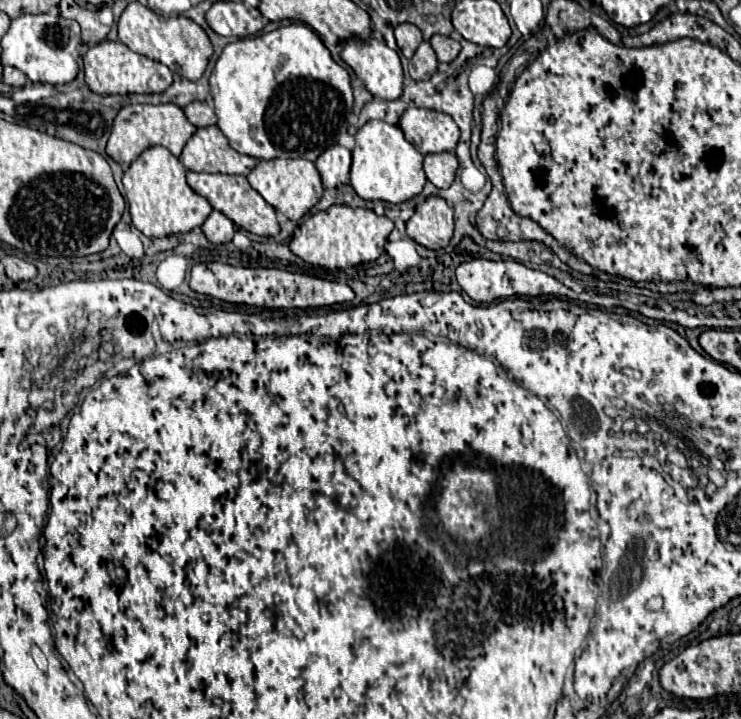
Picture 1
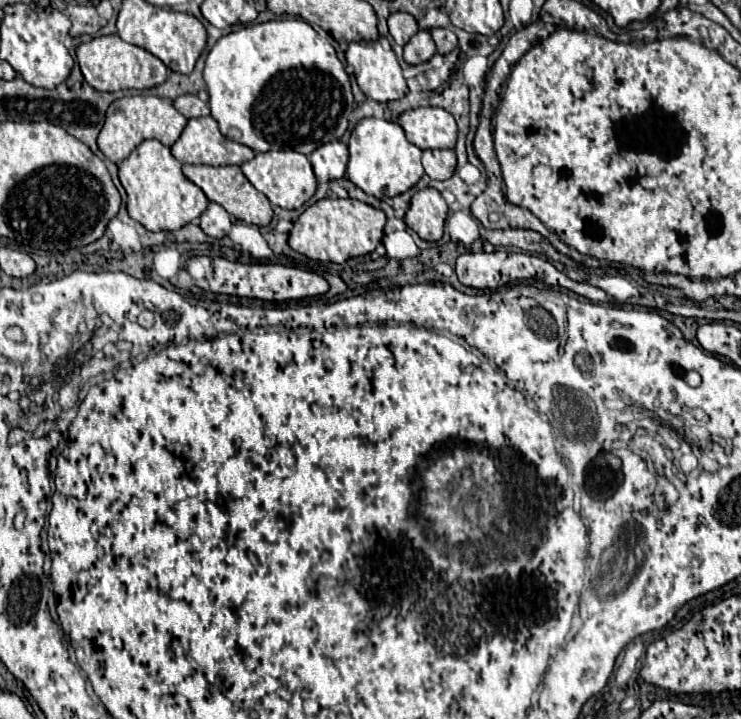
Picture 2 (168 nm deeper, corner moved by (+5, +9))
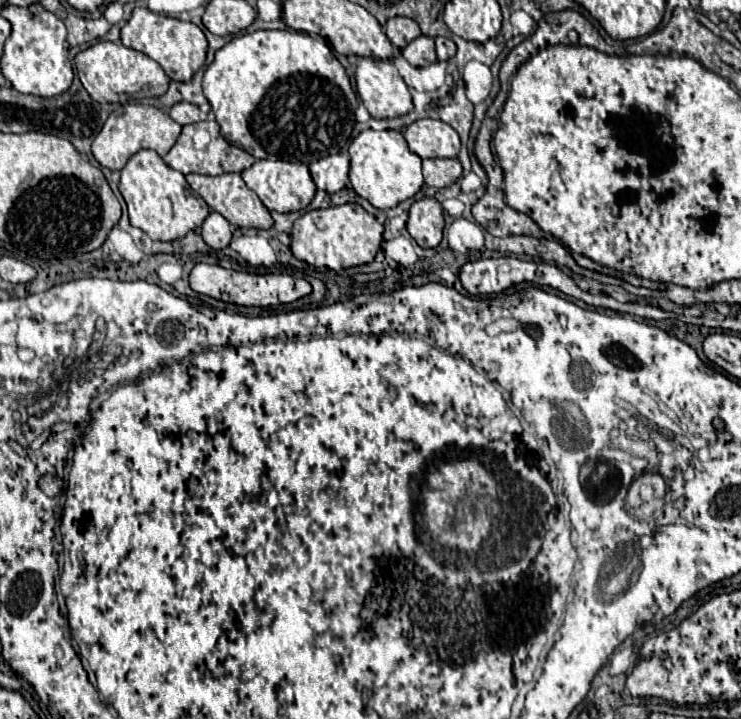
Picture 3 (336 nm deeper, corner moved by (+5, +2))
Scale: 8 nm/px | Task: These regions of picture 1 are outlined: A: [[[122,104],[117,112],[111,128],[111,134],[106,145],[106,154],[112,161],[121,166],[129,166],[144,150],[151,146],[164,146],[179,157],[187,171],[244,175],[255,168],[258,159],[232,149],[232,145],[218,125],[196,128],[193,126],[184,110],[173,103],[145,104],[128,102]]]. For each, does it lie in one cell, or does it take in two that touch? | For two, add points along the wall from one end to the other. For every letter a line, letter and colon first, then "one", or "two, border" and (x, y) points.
A: two, border (197, 128), (183, 145), (179, 157)

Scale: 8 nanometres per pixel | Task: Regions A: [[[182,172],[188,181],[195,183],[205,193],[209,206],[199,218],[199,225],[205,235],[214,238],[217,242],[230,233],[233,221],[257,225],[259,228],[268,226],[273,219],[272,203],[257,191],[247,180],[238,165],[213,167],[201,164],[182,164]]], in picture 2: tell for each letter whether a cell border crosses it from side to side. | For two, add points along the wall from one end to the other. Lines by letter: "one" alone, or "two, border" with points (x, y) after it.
A: two, border (210, 202), (220, 204), (233, 220)

